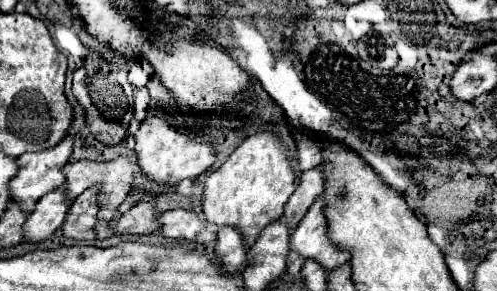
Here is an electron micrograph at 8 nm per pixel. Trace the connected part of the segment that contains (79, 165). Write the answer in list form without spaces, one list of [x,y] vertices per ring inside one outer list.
[[[120,155],[108,163],[96,161],[76,161],[62,167],[66,177],[66,199],[74,201],[80,193],[92,185],[102,185],[98,193],[98,207],[112,209],[112,205],[122,203],[132,187],[134,165],[128,155]]]

